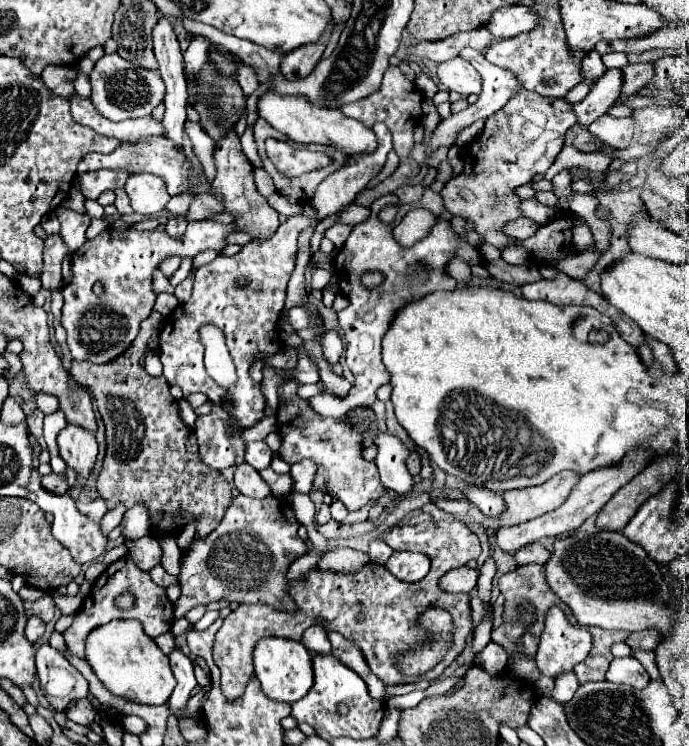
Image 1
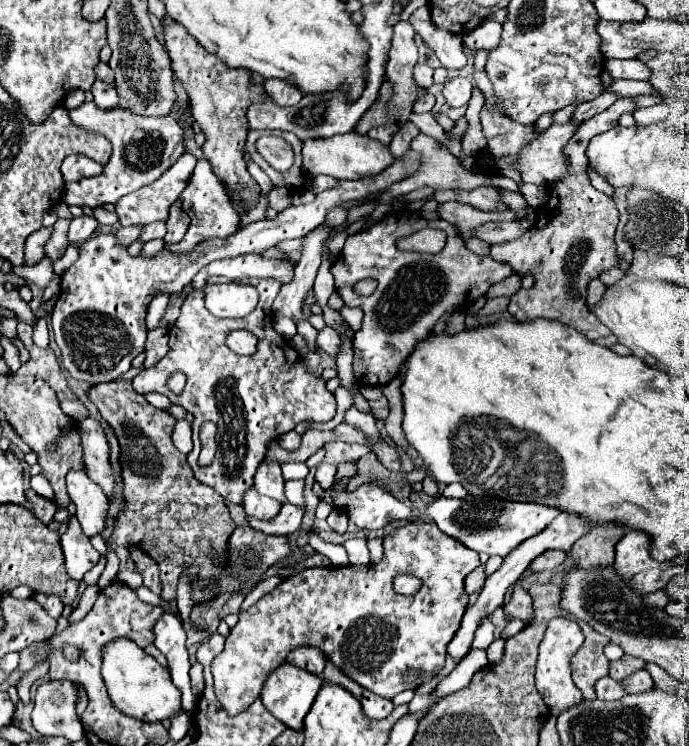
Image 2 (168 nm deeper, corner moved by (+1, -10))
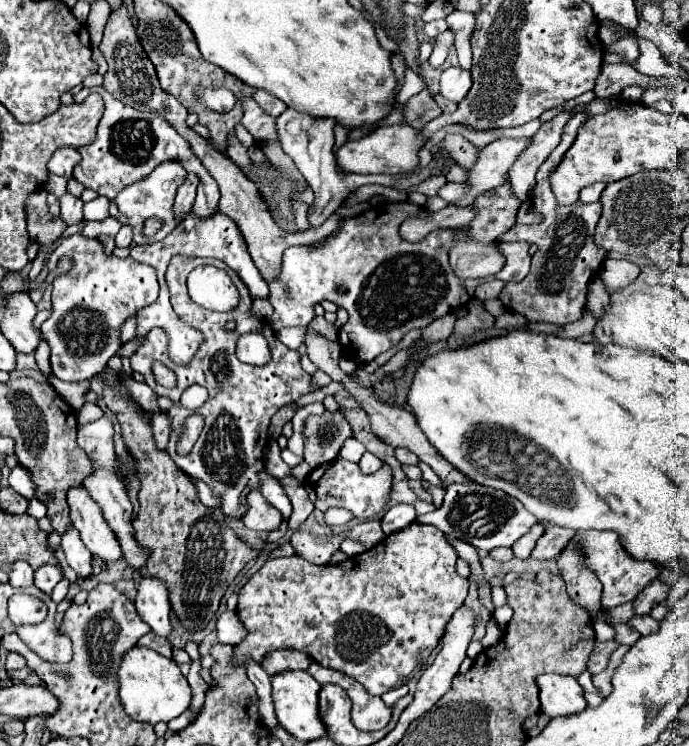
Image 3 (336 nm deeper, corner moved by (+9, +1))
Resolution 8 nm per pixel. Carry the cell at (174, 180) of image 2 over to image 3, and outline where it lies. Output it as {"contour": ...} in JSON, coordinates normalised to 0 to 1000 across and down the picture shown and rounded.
{"contour":[[[238,216],[232,218],[215,237],[186,248],[183,253],[177,253],[163,269],[160,269],[160,288],[165,294],[171,294],[177,302],[189,302],[194,304],[194,326],[206,328],[206,326],[218,326],[218,318],[209,315],[209,296],[215,291],[232,291],[235,294],[235,307],[224,315],[224,323],[232,323],[238,320],[250,307],[253,302],[258,299],[258,294],[250,288],[250,272],[253,272],[253,261],[255,261],[255,253],[267,245],[270,240],[270,229],[267,224],[258,218],[258,216]]]}

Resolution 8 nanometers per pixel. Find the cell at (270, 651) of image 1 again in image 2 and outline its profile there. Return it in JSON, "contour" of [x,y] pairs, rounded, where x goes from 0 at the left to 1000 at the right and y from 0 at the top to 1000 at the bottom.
{"contour":[[[412,887],[406,895],[401,895],[389,906],[377,936],[380,936],[383,946],[389,949],[389,954],[398,957],[403,965],[409,965],[418,976],[438,979],[441,976],[441,960],[447,957],[447,949],[453,949],[453,938],[462,933],[464,920],[467,920],[464,906],[450,903],[450,901],[438,898],[438,895],[430,895],[430,893]]]}

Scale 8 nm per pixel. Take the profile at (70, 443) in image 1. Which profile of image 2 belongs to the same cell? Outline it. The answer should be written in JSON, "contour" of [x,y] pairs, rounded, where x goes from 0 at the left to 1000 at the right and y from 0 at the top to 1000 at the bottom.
{"contour":[[[102,630],[96,638],[99,662],[110,676],[110,694],[128,721],[148,716],[154,708],[154,689],[157,689],[157,668],[148,654],[128,641],[122,630]]]}

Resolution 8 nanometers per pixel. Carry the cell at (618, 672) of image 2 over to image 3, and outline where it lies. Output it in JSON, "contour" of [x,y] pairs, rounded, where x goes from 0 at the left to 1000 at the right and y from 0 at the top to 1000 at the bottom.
{"contour":[[[880,859],[880,862],[868,862],[859,881],[853,883],[853,899],[856,902],[871,902],[882,894],[882,883],[891,875],[891,870],[897,870],[900,862],[897,859]]]}

